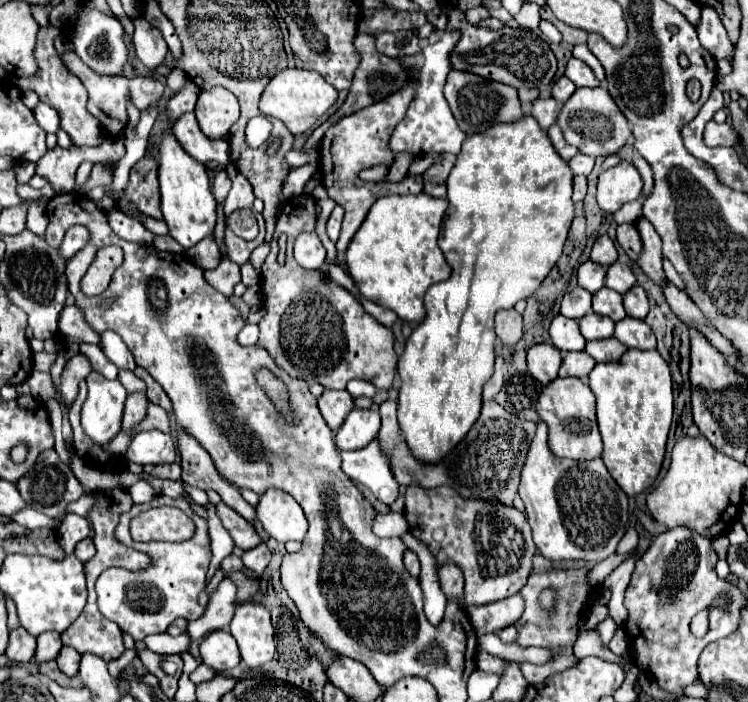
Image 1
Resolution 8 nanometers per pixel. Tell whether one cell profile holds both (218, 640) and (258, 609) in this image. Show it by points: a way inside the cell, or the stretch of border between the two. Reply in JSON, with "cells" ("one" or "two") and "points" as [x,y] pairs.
{"cells":"two","points":[[228,629],[230,631],[230,634],[232,634],[232,636],[236,639],[237,647],[239,648],[239,653],[241,656],[241,662]]}

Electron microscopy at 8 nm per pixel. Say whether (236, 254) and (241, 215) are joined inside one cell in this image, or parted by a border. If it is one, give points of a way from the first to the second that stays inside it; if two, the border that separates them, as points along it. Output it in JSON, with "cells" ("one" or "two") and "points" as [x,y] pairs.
{"cells":"two","points":[[227,229],[230,229],[240,238],[249,241],[253,240],[259,234],[259,224],[257,224],[255,213]]}

